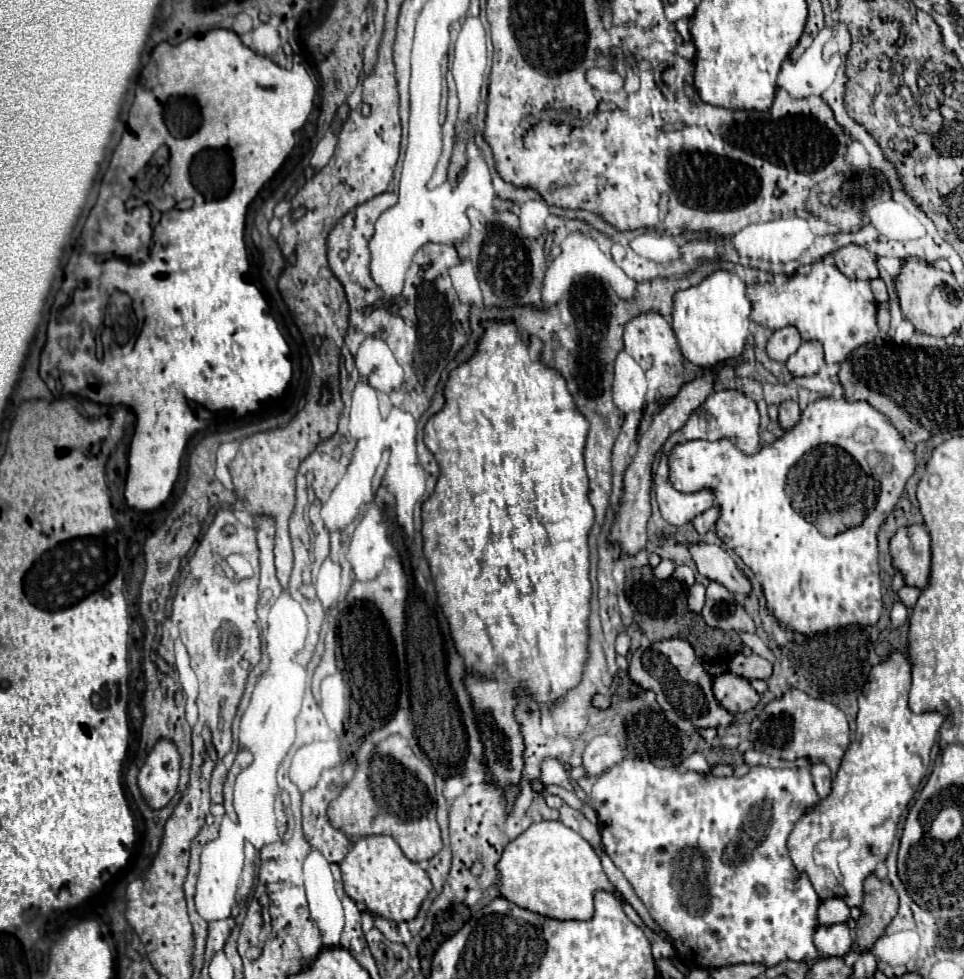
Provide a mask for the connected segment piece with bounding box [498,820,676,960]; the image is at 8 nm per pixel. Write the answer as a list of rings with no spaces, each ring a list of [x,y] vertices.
[[[558,820],[532,824],[516,840],[512,840],[502,854],[502,860],[498,862],[498,872],[500,872],[500,894],[504,898],[522,908],[558,920],[590,920],[594,916],[594,894],[598,890],[612,892],[616,900],[622,904],[626,916],[638,928],[644,930],[645,936],[652,944],[654,958],[660,960],[662,956],[666,958],[676,956],[672,942],[662,940],[654,930],[648,928],[636,914],[636,910],[622,898],[616,886],[606,878],[594,848],[578,832],[574,832],[572,828],[564,826]]]

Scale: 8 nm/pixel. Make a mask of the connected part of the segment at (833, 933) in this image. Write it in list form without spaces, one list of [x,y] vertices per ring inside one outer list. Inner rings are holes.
[[[832,924],[832,926],[818,926],[814,934],[814,944],[820,956],[844,956],[852,948],[852,934],[846,924]]]

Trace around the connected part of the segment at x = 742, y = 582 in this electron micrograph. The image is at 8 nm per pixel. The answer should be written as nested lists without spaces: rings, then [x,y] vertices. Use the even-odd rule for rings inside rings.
[[[692,544],[690,552],[698,566],[698,572],[712,582],[726,586],[736,596],[748,596],[752,592],[748,576],[738,568],[734,558],[724,548],[710,544]]]

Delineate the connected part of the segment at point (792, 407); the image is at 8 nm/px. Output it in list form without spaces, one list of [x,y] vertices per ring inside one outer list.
[[[786,400],[780,404],[780,416],[778,416],[778,422],[782,426],[782,430],[788,430],[788,428],[794,428],[800,420],[800,408],[796,402],[792,400]]]

